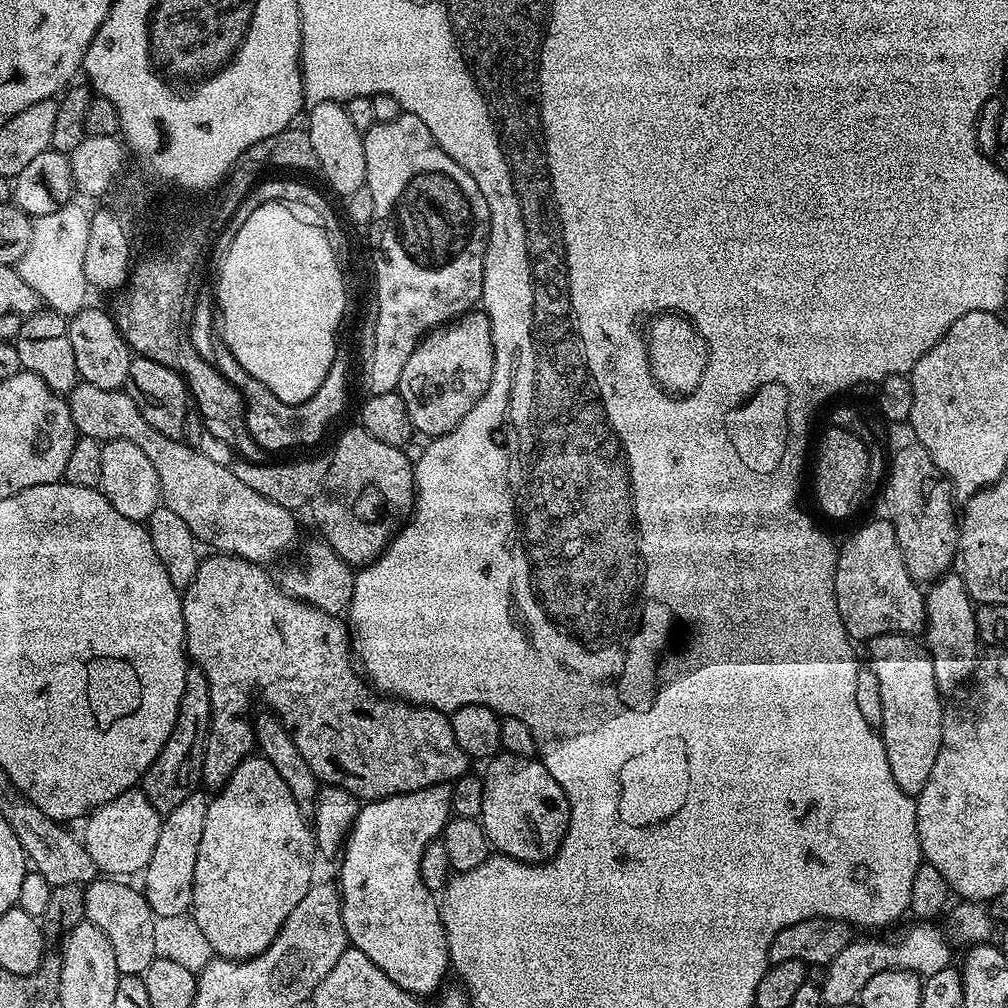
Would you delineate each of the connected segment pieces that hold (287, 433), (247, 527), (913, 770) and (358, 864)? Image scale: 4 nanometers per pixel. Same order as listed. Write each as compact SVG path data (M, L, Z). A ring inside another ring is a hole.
M231 354L224 356L212 356L211 363L244 398L243 423L248 423L248 432L264 448L269 448L272 452L280 452L283 448L300 448L303 444L316 444L324 436L324 431L332 424L332 419L344 408L344 403L348 400L348 379L350 372L344 368L344 360L334 358L336 368L330 366L322 386L306 402L301 404L287 404L282 402L258 378L246 374L242 370L242 362L234 358Z
M77 383L66 396L72 421L80 436L101 442L125 440L134 442L146 453L160 479L160 499L163 507L174 510L196 536L201 545L209 544L220 554L240 556L252 564L267 565L267 560L280 556L296 536L296 516L286 506L268 501L250 490L236 478L231 467L206 458L183 439L166 438L158 434L134 406L124 390L102 390L93 384Z
M888 632L885 636L876 636L867 645L870 667L874 678L878 678L878 690L882 690L882 726L879 733L884 737L886 758L890 758L890 774L894 774L894 782L902 786L907 796L917 797L926 786L926 778L930 778L930 770L934 770L934 761L938 758L938 750L942 746L942 718L945 701L940 701L942 689L934 678L934 662L923 643L915 644L908 634Z
M435 784L429 788L414 790L406 794L387 796L381 800L369 800L361 807L360 812L356 816L354 826L348 832L348 839L344 842L342 855L338 860L338 863L340 863L340 882L338 881L338 889L341 898L342 922L345 923L345 928L348 931L349 945L358 950L362 950L362 954L366 954L366 958L370 958L370 962L374 962L378 966L378 970L382 970L382 974L386 974L386 978L390 978L390 982L402 986L402 990L406 990L410 995L421 998L428 998L431 992L433 992L433 994L439 993L442 985L445 983L445 981L443 982L444 975L450 972L448 935L444 932L442 908L438 903L437 897L422 882L420 862L422 860L422 850L426 850L428 843L437 839L437 837L443 833L444 825L448 823L451 812L452 790L448 784Z

